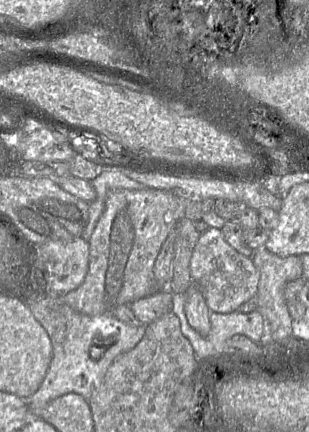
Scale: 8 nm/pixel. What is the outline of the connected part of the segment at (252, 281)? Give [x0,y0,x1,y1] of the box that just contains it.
[190,227,259,313]

